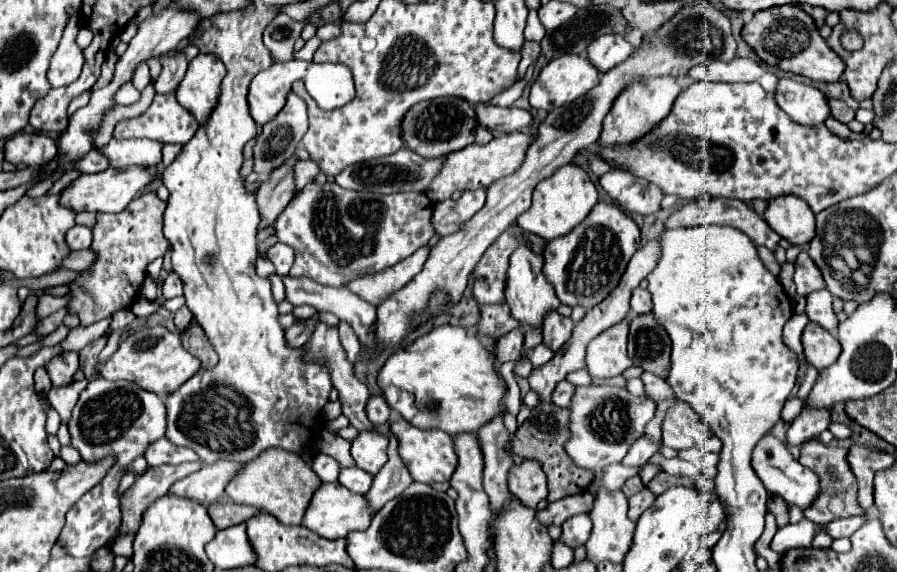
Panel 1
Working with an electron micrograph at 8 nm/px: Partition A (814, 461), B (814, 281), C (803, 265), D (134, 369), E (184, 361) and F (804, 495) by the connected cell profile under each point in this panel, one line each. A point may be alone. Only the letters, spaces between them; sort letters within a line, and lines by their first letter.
A
B C
D E
F

